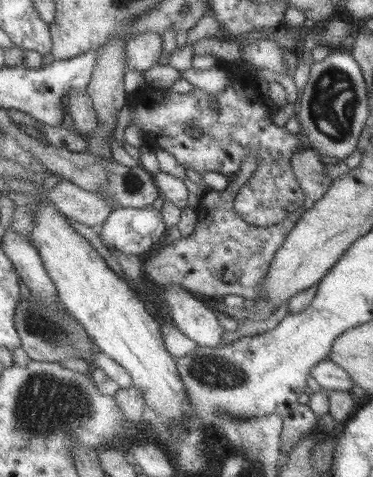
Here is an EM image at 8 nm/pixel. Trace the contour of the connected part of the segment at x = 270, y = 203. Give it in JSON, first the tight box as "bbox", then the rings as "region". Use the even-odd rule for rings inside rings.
{"bbox":[126,80,304,227],"region":[[[250,80],[244,82],[244,86],[229,82],[218,94],[206,94],[194,87],[184,94],[160,90],[160,96],[146,96],[138,90],[128,94],[126,112],[131,116],[131,124],[142,129],[146,146],[164,149],[178,164],[184,168],[188,166],[197,173],[212,171],[232,176],[238,172],[243,156],[249,151],[257,152],[260,156],[270,156],[272,172],[266,176],[280,178],[284,180],[284,184],[258,188],[262,196],[254,196],[254,202],[250,206],[244,206],[244,214],[248,216],[245,222],[248,226],[270,227],[286,219],[304,201],[304,196],[298,196],[301,188],[290,160],[292,154],[298,150],[302,136],[300,132],[291,134],[284,126],[272,123],[274,111],[261,96],[256,88],[256,81],[255,86],[252,86]],[[210,102],[218,104],[218,109],[210,109]]]}

